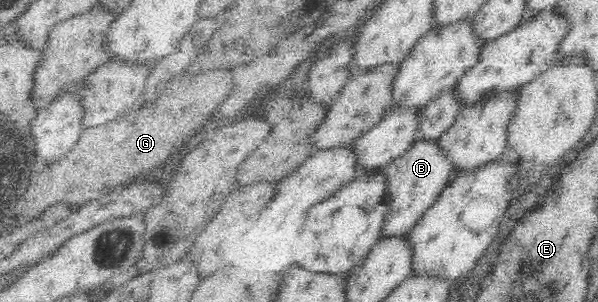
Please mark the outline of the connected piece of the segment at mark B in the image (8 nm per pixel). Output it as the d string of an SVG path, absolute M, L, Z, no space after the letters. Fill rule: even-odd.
M415 141L410 149L394 159L383 170L385 184L385 220L380 229L380 239L403 237L411 231L429 207L437 200L439 193L453 178L453 168L436 141Z

